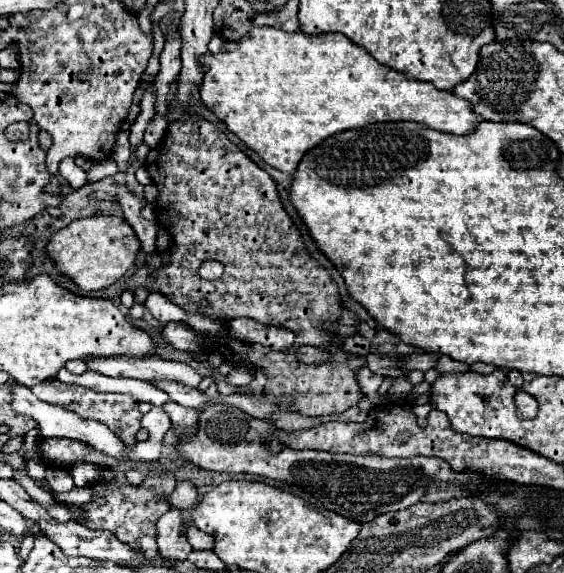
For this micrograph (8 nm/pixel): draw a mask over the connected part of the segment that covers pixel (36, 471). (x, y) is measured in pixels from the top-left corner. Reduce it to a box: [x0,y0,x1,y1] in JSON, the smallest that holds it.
[27,459,45,481]

